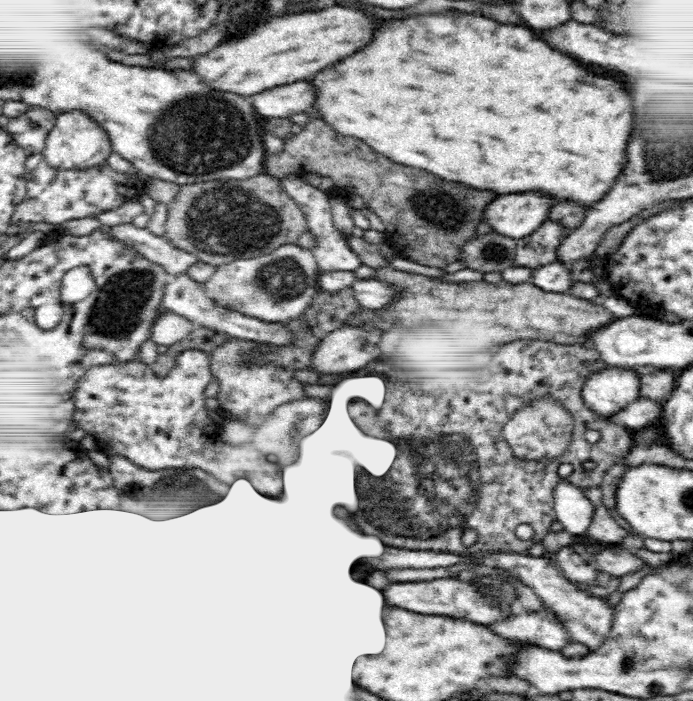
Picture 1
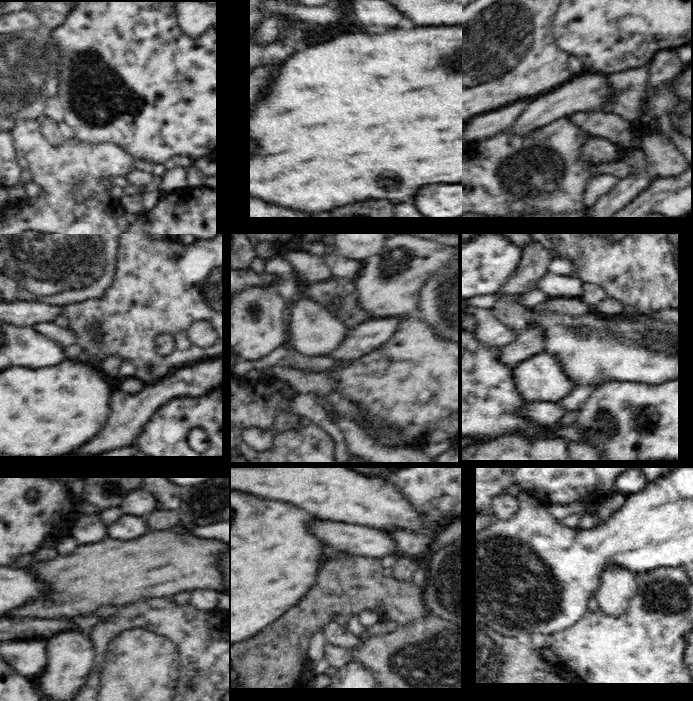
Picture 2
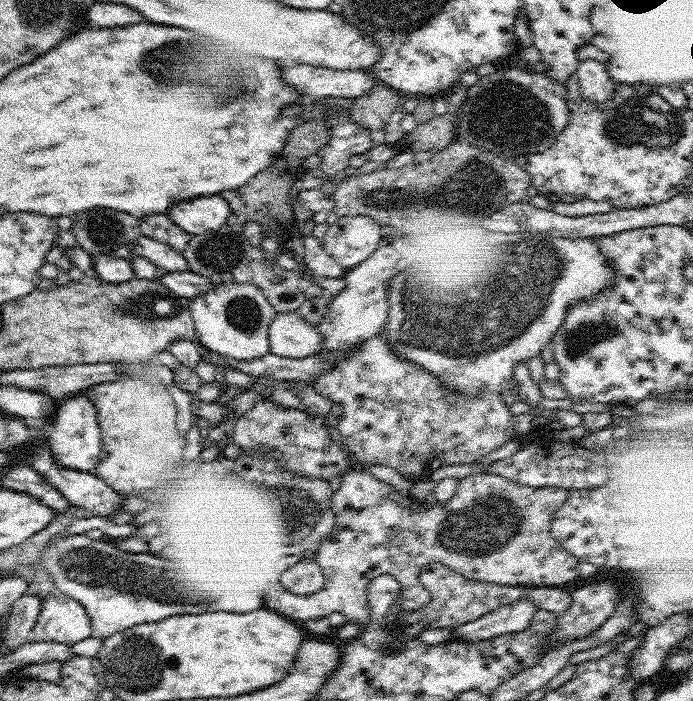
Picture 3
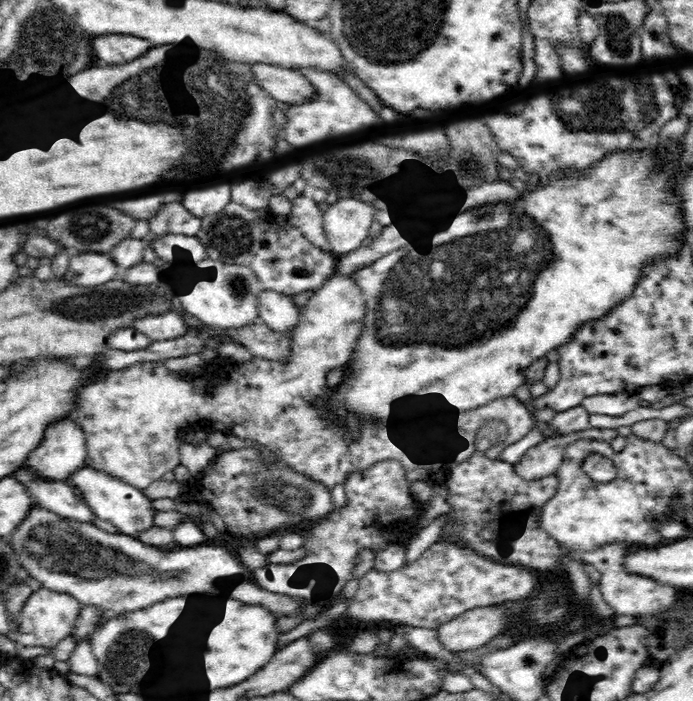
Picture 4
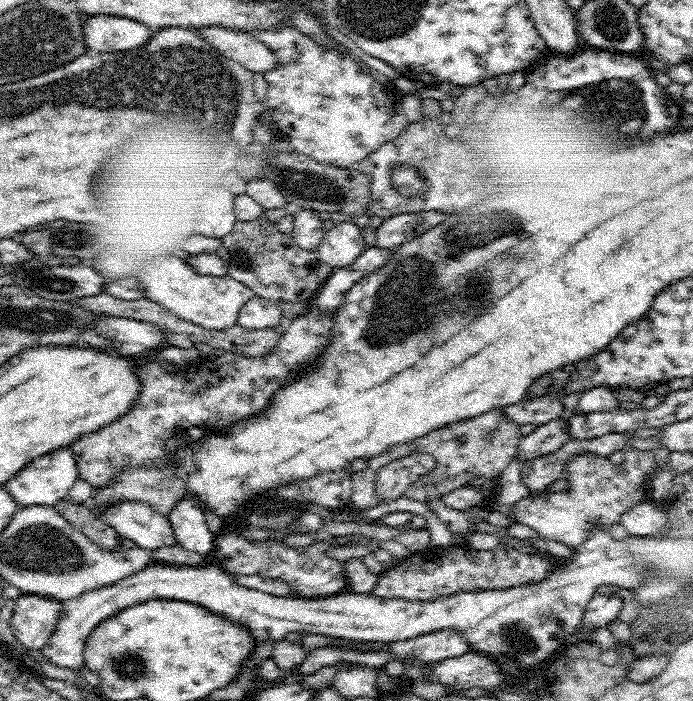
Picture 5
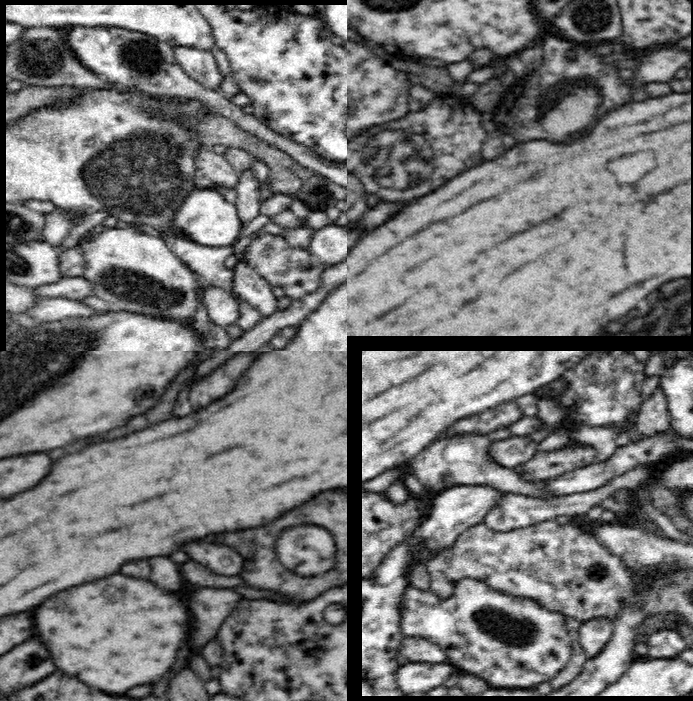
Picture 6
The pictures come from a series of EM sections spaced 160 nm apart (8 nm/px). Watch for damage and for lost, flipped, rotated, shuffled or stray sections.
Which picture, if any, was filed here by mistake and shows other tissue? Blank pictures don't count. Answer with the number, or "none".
none

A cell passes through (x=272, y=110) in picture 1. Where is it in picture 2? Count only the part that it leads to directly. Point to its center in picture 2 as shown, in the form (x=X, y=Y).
(x=353, y=540)

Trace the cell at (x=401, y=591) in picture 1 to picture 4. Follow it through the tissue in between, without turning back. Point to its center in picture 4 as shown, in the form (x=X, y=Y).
(x=119, y=575)

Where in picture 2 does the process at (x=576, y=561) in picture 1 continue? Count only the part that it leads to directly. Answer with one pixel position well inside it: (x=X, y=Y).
(x=531, y=343)

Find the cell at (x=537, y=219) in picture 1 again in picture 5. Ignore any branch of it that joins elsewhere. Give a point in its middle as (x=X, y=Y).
(x=215, y=217)

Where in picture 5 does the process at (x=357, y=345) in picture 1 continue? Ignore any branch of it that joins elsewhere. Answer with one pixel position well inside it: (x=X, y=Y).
(x=258, y=314)

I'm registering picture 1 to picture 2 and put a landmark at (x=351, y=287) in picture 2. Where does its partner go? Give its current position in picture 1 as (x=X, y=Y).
(x=339, y=296)

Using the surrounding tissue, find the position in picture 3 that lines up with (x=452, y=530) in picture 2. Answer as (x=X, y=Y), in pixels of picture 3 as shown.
(x=470, y=72)

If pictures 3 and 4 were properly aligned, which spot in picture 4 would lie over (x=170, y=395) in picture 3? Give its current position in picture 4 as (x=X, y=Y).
(x=166, y=379)

